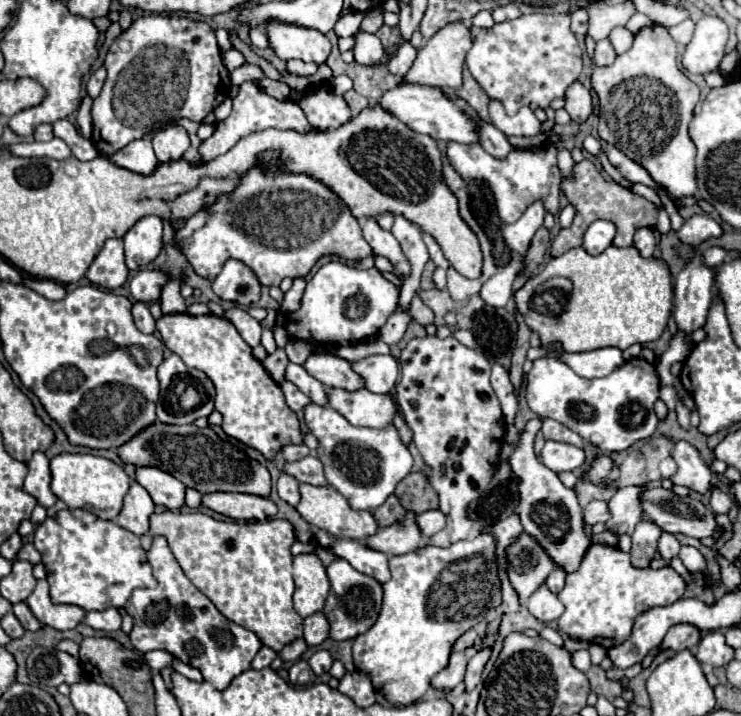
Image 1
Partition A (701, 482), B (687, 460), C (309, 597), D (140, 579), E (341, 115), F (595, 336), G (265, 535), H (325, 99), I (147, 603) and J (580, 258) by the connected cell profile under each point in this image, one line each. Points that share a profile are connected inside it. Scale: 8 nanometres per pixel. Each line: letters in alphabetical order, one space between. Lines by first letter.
A B
C
D
E H
F J
G
I

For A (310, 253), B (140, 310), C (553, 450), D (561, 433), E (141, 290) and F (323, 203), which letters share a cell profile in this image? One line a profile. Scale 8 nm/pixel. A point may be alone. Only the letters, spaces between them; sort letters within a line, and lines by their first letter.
A F
B
C
D
E

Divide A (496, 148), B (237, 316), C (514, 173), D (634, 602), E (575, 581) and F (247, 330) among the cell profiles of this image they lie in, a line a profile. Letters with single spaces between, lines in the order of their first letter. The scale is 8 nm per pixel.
A
B F
C
D E

